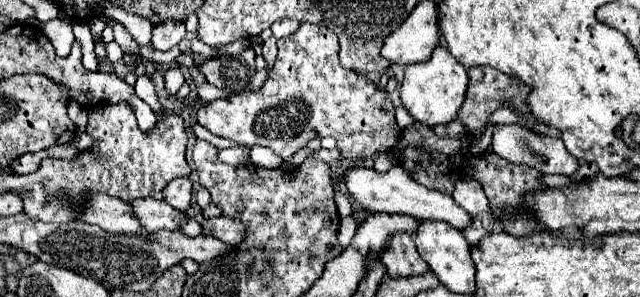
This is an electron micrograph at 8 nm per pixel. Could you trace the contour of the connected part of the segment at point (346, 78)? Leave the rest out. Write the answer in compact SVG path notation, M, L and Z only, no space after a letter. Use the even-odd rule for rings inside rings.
M300 24L300 28L286 38L278 40L278 58L274 68L270 70L268 80L260 90L246 90L240 94L232 94L230 98L214 100L196 110L196 120L212 134L230 138L242 146L268 146L282 160L290 160L298 148L306 146L314 138L332 136L340 150L340 156L346 160L366 160L378 152L386 152L396 144L402 130L394 120L394 104L384 90L380 90L370 78L364 74L356 74L352 70L344 70L338 62L338 38L326 26Z

